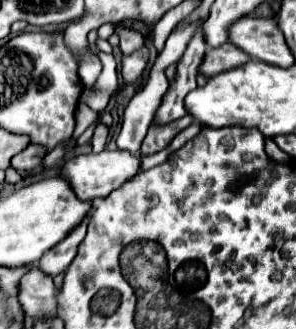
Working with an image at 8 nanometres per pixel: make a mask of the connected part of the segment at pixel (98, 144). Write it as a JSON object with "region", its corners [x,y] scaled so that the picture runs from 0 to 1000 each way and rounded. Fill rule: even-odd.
{"region":[[[338,374],[318,395],[307,444],[318,465],[345,462],[358,444],[358,416],[351,416],[351,386],[361,386],[355,377]]]}

